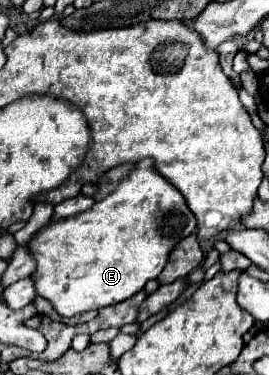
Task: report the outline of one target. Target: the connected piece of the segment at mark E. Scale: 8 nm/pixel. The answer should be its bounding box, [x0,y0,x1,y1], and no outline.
[29,159,197,317]

